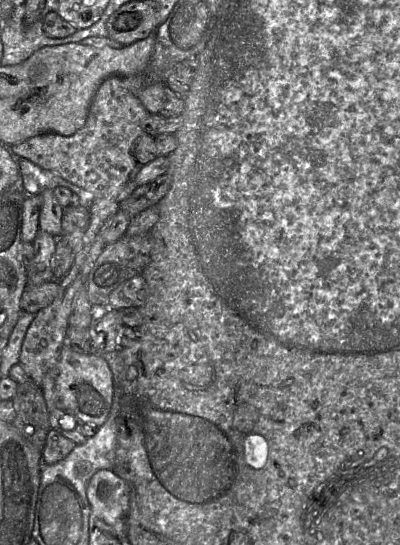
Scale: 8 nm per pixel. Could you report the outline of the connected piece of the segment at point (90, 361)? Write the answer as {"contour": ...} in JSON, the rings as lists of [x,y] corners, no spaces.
{"contour":[[[64,344],[57,364],[46,373],[40,386],[49,410],[61,409],[76,416],[80,423],[100,427],[110,414],[114,397],[113,375],[99,355],[79,354]]]}

